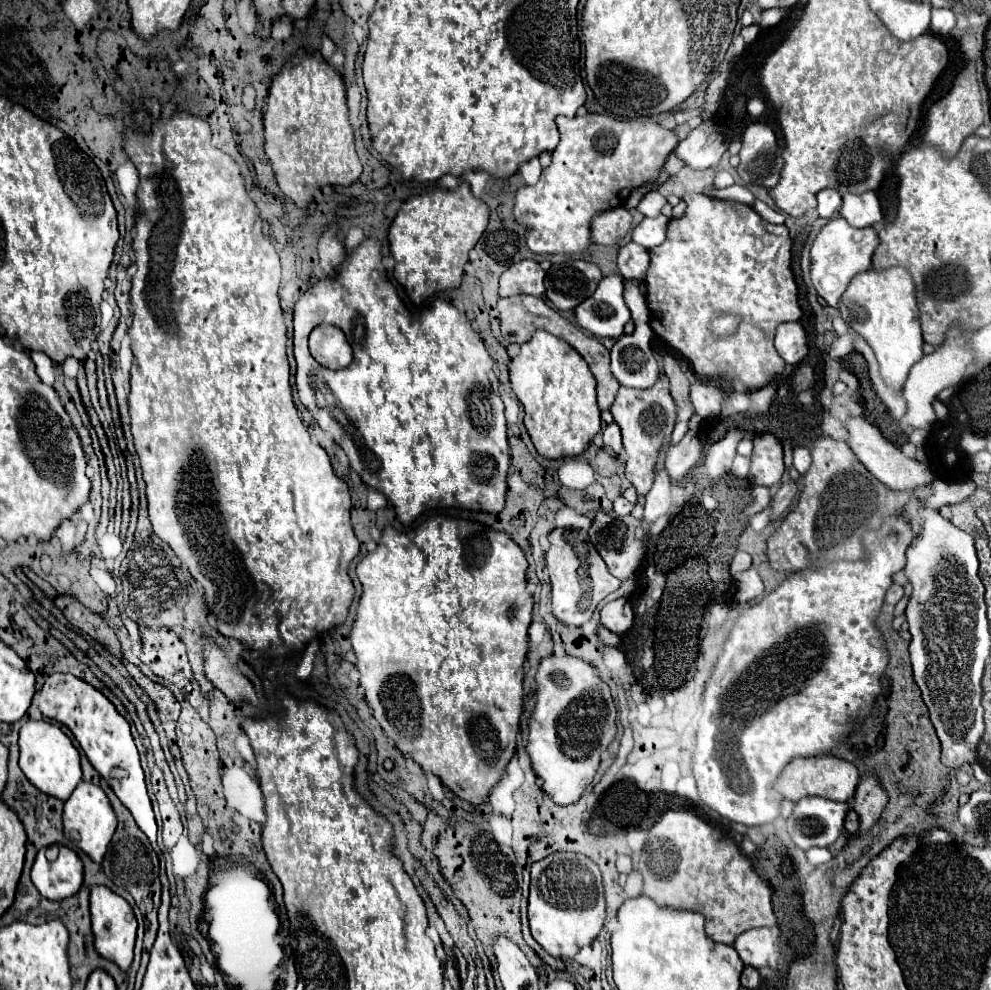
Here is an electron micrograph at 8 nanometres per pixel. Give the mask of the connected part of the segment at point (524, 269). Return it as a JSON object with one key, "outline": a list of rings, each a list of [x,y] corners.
{"outline":[[[518,261],[510,265],[502,277],[500,277],[500,297],[512,297],[512,295],[544,295],[544,269],[534,261]]]}

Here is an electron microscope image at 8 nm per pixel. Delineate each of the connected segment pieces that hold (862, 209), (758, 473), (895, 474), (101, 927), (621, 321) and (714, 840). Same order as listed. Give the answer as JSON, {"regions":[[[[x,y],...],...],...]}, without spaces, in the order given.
{"regions":[[[[868,191],[868,193],[862,193],[862,195],[844,193],[840,215],[852,227],[870,227],[870,225],[874,225],[882,219],[880,201],[878,201],[874,191]]],[[[762,434],[754,439],[754,453],[748,479],[754,485],[772,487],[781,480],[785,472],[782,443],[773,435]]],[[[852,417],[846,421],[846,429],[850,433],[850,449],[856,453],[856,457],[862,461],[862,465],[878,479],[882,481],[886,487],[894,489],[894,491],[912,491],[916,487],[924,487],[934,479],[934,473],[930,471],[928,463],[920,463],[916,459],[906,457],[898,447],[894,447],[888,439],[882,437],[882,433],[870,425],[868,421],[860,419],[860,417]]],[[[92,887],[90,891],[90,913],[92,913],[92,933],[96,953],[112,963],[116,963],[124,973],[132,965],[132,949],[136,939],[136,917],[126,899],[112,893],[108,887]]],[[[620,273],[602,277],[594,295],[574,309],[578,325],[596,337],[622,337],[624,325],[630,321],[630,311],[624,303],[622,293],[624,277]]],[[[666,811],[648,833],[648,843],[642,851],[640,873],[644,875],[644,895],[662,907],[676,907],[686,911],[700,911],[706,915],[706,933],[716,943],[732,945],[740,933],[752,927],[774,927],[776,915],[772,911],[770,887],[756,875],[746,855],[726,833],[714,829],[690,811]]]]}

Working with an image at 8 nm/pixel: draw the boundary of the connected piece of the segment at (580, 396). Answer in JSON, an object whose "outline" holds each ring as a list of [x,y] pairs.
{"outline":[[[536,331],[512,359],[508,375],[514,395],[524,405],[526,431],[542,457],[576,457],[590,445],[600,431],[600,409],[596,405],[596,379],[578,351],[548,331]]]}

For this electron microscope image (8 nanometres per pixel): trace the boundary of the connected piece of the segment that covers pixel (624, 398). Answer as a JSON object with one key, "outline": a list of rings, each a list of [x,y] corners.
{"outline":[[[662,375],[660,381],[646,391],[620,387],[616,401],[610,407],[610,413],[614,415],[618,427],[622,429],[622,441],[626,453],[626,479],[636,487],[638,495],[646,495],[656,477],[660,451],[664,445],[670,443],[670,435],[676,423],[676,405],[668,389],[668,377]]]}

